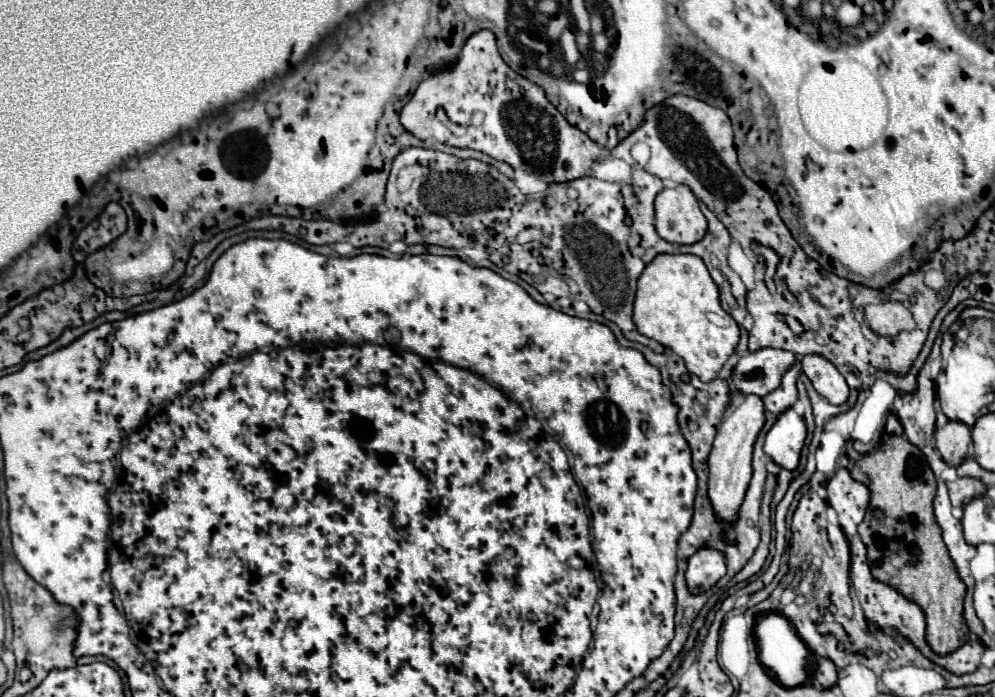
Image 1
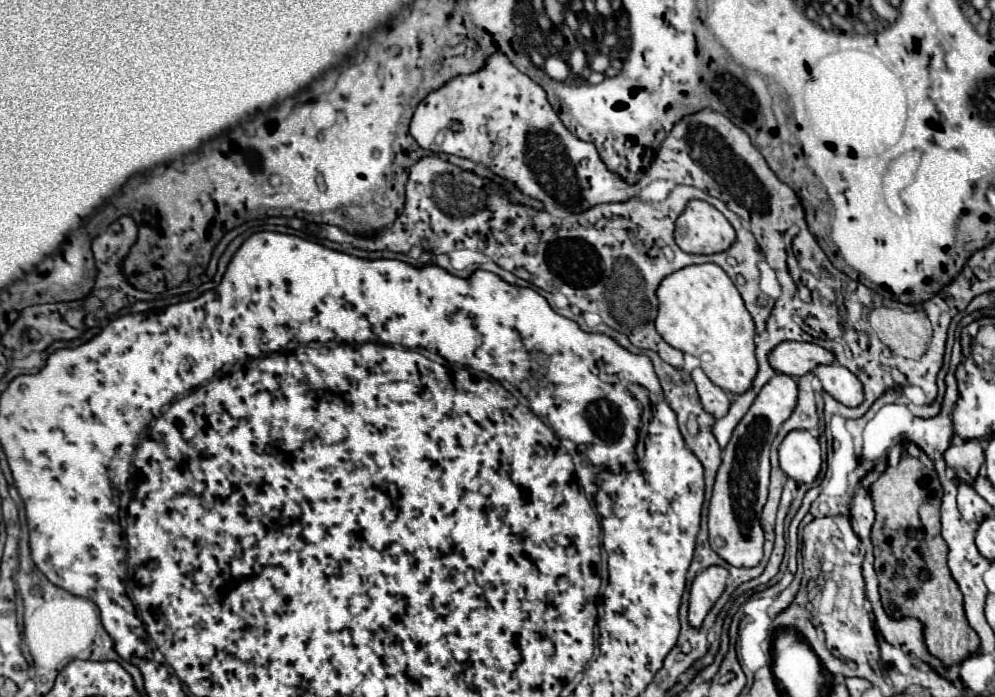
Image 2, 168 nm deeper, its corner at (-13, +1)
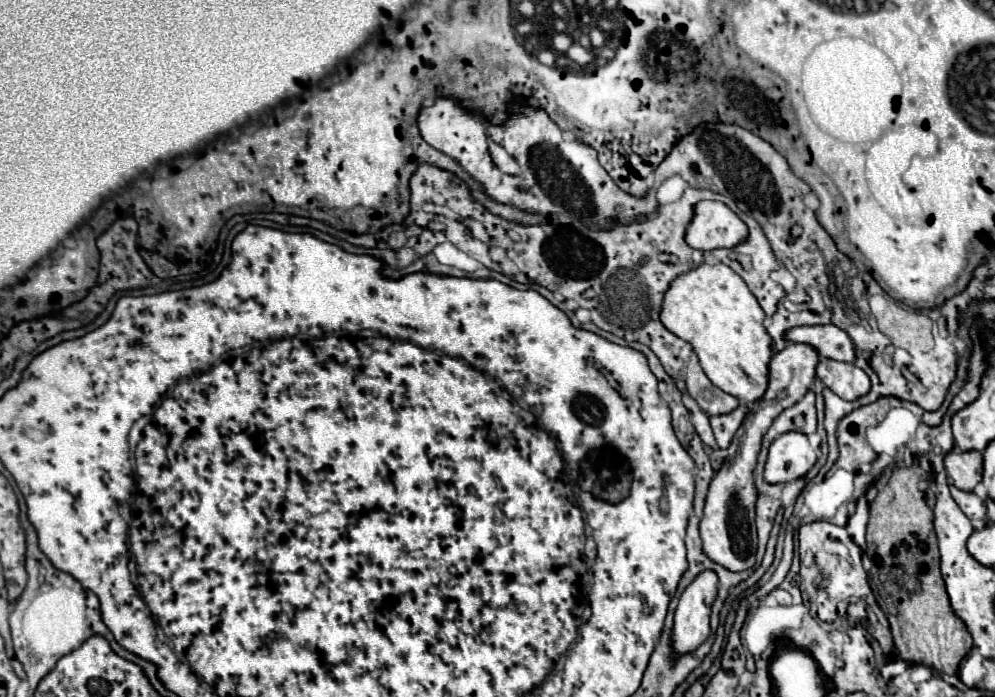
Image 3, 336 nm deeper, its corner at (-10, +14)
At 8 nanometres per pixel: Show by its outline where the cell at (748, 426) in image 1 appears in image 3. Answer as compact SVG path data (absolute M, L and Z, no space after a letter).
M790 342L782 352L776 352L770 362L770 384L766 394L752 404L752 408L746 414L746 420L742 422L742 428L736 432L728 456L722 464L722 468L714 474L706 506L704 506L704 518L700 520L700 536L702 536L702 552L716 564L728 568L730 572L742 572L754 566L756 560L756 488L752 472L756 468L756 456L760 450L762 436L766 434L766 428L774 422L774 418L800 402L806 392L812 388L816 378L816 364L820 360L820 354L810 344Z

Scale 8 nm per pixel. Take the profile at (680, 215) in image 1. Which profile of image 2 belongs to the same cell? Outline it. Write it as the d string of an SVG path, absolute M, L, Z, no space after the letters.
M691 199L675 221L675 241L687 253L719 253L735 241L731 223L707 201Z

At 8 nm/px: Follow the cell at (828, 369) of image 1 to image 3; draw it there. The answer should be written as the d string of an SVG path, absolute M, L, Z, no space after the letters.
M820 358L816 374L826 388L844 400L856 400L870 390L870 378L854 364Z

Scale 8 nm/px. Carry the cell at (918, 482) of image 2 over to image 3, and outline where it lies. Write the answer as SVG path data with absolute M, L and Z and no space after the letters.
M920 466L894 470L886 488L878 492L876 502L870 506L870 520L866 532L866 554L872 560L870 586L876 596L876 602L880 604L890 622L898 656L908 664L934 668L938 674L956 674L960 662L972 648L972 640L962 620L958 620L958 616L954 616L950 608L950 598L946 594L946 586L940 574L940 552L932 526L934 514L926 496L918 490L920 478Z

